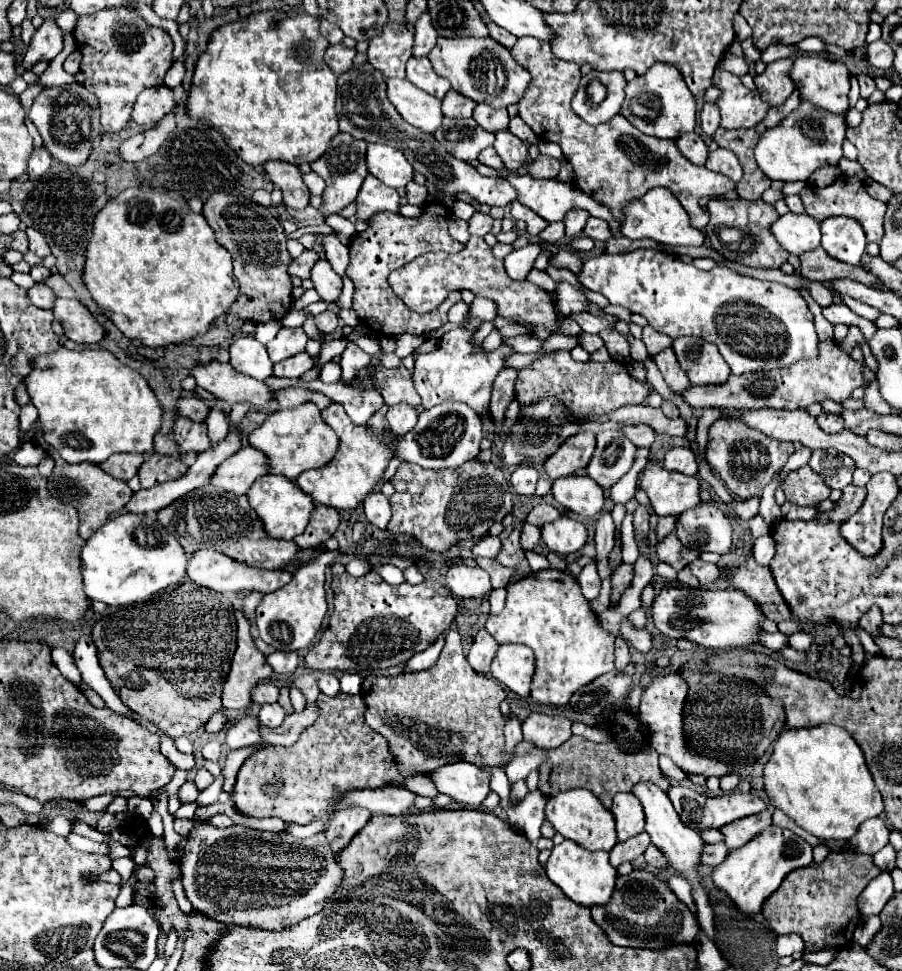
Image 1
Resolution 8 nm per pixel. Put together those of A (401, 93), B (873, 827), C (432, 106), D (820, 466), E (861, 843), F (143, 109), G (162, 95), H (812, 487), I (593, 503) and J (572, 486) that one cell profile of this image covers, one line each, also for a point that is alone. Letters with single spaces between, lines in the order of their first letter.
A C
B E
D
F G
H
I J

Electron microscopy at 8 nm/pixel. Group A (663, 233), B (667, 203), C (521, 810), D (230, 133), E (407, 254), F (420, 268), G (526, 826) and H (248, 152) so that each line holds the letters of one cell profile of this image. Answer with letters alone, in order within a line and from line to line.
A B
C G
D H
E
F

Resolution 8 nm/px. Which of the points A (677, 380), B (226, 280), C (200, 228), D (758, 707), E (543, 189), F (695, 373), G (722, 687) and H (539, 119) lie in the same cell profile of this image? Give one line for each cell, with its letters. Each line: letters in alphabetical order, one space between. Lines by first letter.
A
B C
D G
E
F
H

